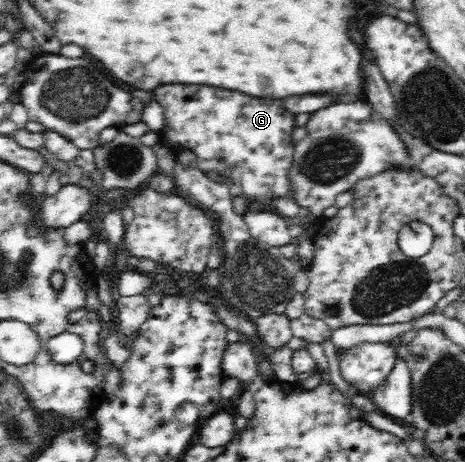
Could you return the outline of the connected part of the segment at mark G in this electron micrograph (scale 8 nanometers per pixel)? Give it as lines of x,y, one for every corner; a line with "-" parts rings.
170,84
170,86
164,86
164,88
156,88
156,100
160,102
160,106
163,108
164,114
166,114
166,122
159,130
163,134
165,140
169,142
175,142
178,146
184,149
190,150
197,156
197,167
208,172
217,172
220,175
230,178
232,181
240,184
243,190
244,196
252,202
254,199
264,200
264,198
272,198
272,196
282,196
290,198
288,179
285,178
285,169
288,168
289,162
292,160
293,145
295,141
290,140
290,134
294,130
294,114
290,112
284,112
284,106
282,106
282,100
264,100
264,98
252,98
252,96
246,96
242,92
228,92
228,90
222,90
222,88
200,88
196,84

